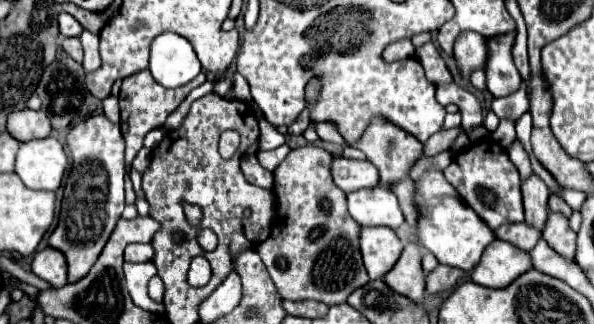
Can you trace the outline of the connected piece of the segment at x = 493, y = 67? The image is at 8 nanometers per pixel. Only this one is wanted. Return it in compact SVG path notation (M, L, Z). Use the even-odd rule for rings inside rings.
M515 34L493 36L487 40L487 62L485 62L485 76L487 76L487 90L499 98L509 96L521 86L521 74L515 68L511 48L515 44Z

